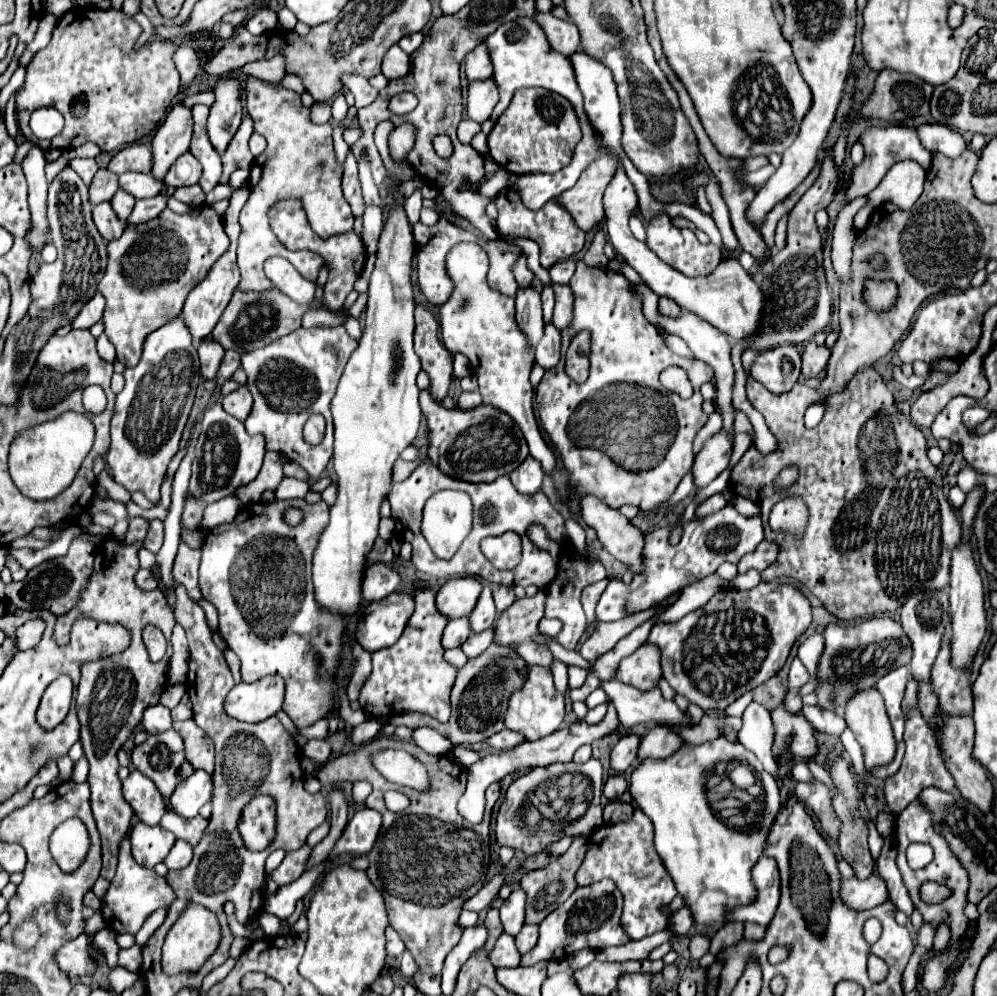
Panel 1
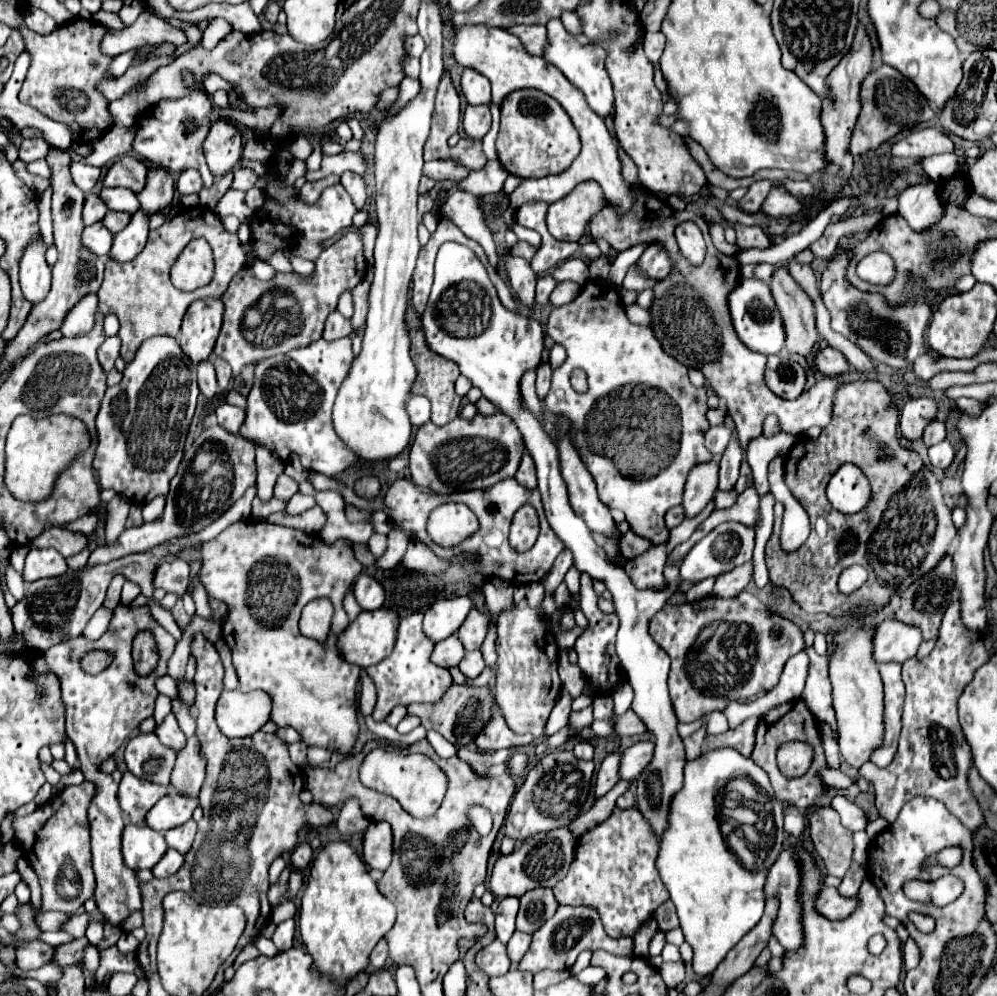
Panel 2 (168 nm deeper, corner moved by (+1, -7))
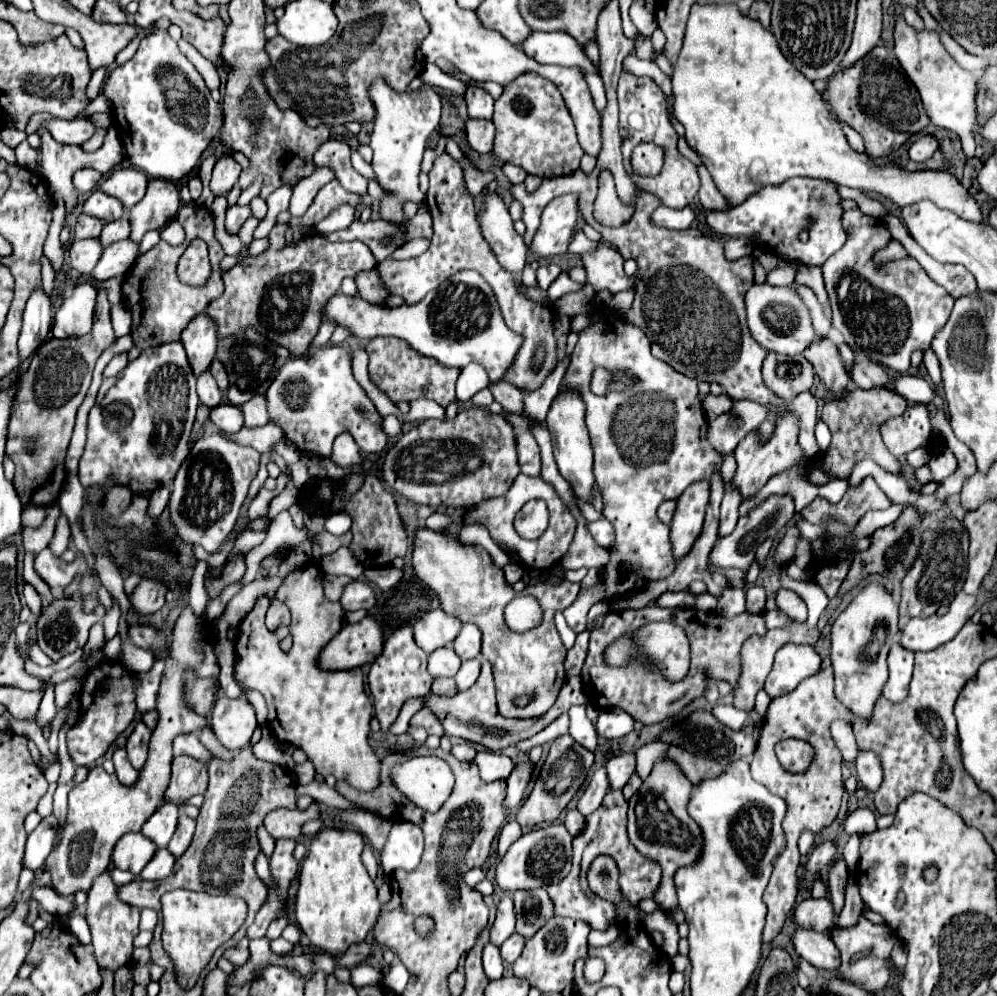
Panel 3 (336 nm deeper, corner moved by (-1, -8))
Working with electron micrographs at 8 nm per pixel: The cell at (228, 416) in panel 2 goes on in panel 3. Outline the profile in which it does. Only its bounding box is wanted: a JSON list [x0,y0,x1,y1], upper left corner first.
[210,402,242,434]

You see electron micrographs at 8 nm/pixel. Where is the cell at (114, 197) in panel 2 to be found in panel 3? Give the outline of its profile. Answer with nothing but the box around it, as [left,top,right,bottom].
[82,190,124,224]

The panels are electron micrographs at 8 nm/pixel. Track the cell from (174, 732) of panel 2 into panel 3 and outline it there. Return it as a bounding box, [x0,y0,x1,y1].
[172,732,210,764]

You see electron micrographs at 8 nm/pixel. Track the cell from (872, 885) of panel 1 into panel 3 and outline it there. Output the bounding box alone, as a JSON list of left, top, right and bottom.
[794,898,836,932]

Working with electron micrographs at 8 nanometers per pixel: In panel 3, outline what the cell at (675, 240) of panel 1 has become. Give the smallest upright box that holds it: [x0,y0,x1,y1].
[582,243,636,294]

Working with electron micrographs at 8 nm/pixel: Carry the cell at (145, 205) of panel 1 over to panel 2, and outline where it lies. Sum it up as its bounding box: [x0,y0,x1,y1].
[108,211,148,263]

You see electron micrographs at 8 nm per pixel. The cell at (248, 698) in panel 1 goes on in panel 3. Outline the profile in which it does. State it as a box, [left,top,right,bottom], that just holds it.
[212,696,256,750]

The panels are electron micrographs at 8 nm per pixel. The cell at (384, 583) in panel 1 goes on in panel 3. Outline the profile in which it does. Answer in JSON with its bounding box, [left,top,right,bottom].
[340,580,376,610]

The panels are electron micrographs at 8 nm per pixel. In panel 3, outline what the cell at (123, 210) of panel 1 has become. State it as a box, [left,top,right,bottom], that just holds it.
[100,214,130,246]

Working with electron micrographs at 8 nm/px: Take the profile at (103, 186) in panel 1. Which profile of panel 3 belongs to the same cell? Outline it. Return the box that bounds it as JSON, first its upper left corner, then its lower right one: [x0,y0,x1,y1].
[74,212,102,238]

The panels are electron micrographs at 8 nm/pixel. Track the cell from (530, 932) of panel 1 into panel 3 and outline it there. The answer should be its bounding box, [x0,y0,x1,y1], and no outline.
[500,934,526,964]

